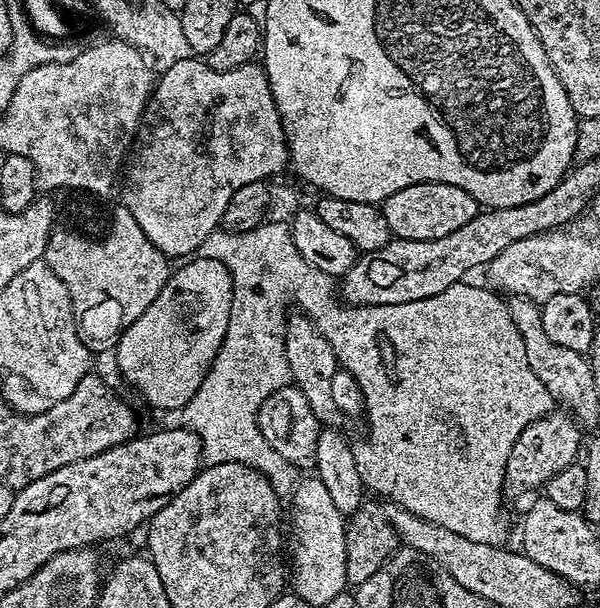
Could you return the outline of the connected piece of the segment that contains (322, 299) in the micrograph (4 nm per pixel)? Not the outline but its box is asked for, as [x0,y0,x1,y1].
[180,219,556,545]

